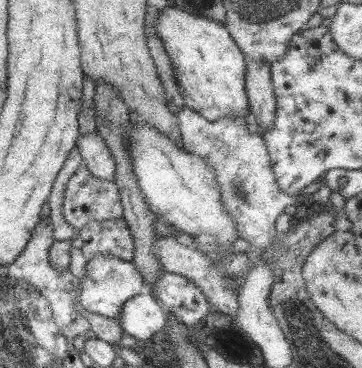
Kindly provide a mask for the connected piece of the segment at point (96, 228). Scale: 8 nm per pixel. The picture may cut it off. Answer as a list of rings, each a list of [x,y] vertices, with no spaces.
[[[124,218],[90,221],[76,232],[76,236],[84,242],[80,249],[88,261],[96,255],[109,255],[128,262],[134,260],[133,235]]]

